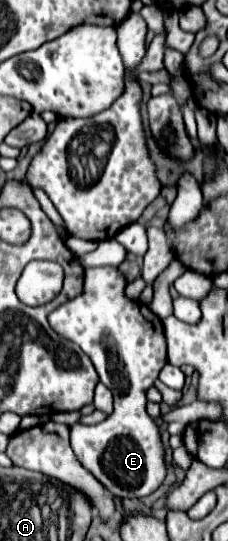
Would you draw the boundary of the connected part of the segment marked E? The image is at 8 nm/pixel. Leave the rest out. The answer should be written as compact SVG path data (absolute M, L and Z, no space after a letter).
M96 266L86 268L82 294L72 298L70 302L56 308L50 316L50 328L64 336L70 342L76 342L92 360L100 382L110 388L114 394L114 412L96 426L70 426L70 446L88 472L96 476L96 480L118 498L144 498L152 494L166 478L166 462L164 462L164 444L158 432L158 424L146 412L146 390L156 382L160 370L166 364L166 340L160 318L138 300L126 296L126 276L114 266Z

